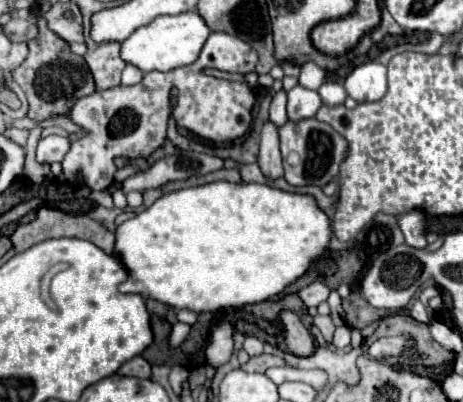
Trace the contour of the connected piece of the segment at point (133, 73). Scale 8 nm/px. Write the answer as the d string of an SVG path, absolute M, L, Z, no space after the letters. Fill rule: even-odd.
M128 64L126 68L124 68L124 72L122 72L122 84L124 86L134 86L134 84L138 84L142 80L142 72L138 70L138 68L134 68L132 64Z

